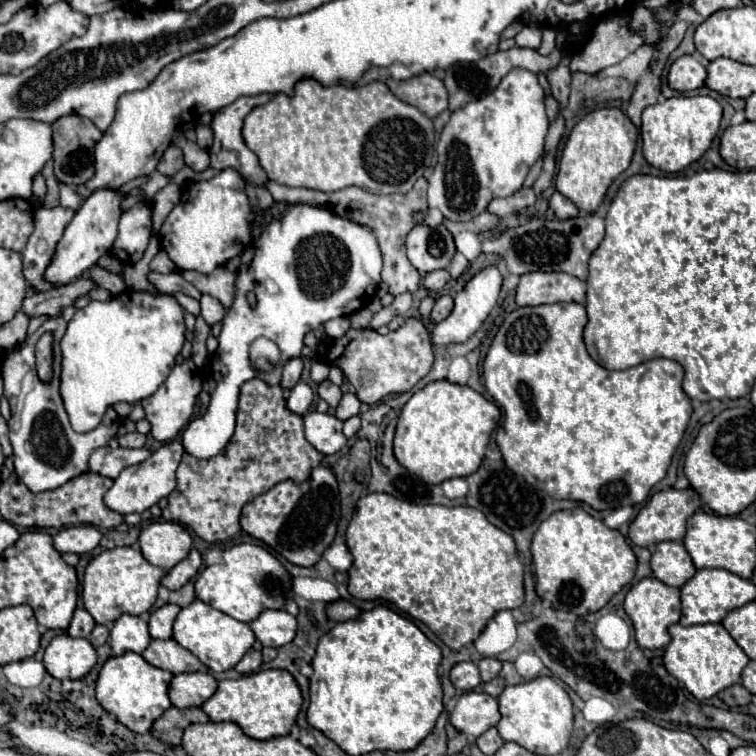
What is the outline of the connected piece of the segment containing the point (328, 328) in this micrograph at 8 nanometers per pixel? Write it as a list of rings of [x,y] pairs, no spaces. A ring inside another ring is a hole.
[[[338,317],[328,323],[324,323],[324,333],[328,339],[340,339],[346,331],[350,329],[350,319],[348,317]]]

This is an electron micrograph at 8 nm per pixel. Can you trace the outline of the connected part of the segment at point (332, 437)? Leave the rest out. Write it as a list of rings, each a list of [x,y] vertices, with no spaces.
[[[306,413],[304,415],[306,439],[312,447],[316,447],[322,455],[338,453],[346,445],[346,437],[342,433],[342,421],[332,413]]]

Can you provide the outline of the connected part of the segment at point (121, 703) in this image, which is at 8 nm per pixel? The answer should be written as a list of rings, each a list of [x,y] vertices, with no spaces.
[[[128,653],[120,657],[110,657],[100,669],[96,681],[96,697],[100,705],[116,715],[120,723],[124,723],[134,733],[146,733],[152,729],[152,723],[172,707],[168,699],[168,685],[172,681],[172,673],[150,665],[140,653]]]

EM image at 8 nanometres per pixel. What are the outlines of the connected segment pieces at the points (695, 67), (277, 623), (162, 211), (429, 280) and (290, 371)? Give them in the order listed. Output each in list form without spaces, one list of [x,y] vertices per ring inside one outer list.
[[[692,55],[676,59],[668,73],[668,85],[676,91],[694,91],[706,81],[706,65],[702,65]]]
[[[266,609],[256,621],[250,623],[250,627],[264,647],[278,649],[296,637],[298,623],[296,617],[284,609]]]
[[[168,183],[160,193],[154,195],[152,199],[152,209],[154,209],[154,223],[152,223],[152,229],[154,229],[154,235],[158,235],[162,223],[166,221],[168,213],[178,205],[180,201],[180,187],[176,183]]]
[[[444,269],[444,271],[432,271],[432,273],[426,273],[426,277],[424,277],[424,287],[426,287],[428,293],[430,293],[430,291],[440,291],[440,289],[444,289],[448,283],[450,283],[448,269]]]
[[[300,357],[290,359],[290,361],[284,365],[284,373],[282,373],[280,387],[282,387],[282,389],[292,389],[292,387],[300,381],[300,373],[302,373],[302,359],[300,359]]]

